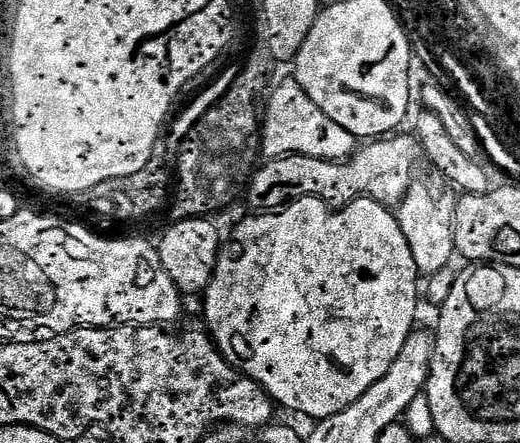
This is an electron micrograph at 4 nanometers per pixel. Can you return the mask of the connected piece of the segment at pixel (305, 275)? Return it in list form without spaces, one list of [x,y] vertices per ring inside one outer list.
[[[304,195],[301,199],[285,204],[276,213],[253,213],[233,231],[233,236],[224,240],[217,255],[215,273],[209,287],[203,293],[205,299],[205,319],[209,322],[208,334],[217,345],[217,350],[241,374],[253,379],[269,394],[274,404],[298,411],[312,421],[320,421],[347,409],[356,399],[363,397],[371,385],[375,385],[391,369],[399,349],[415,329],[417,319],[417,279],[419,272],[411,255],[411,246],[403,235],[396,214],[383,203],[368,197],[354,199],[346,207],[330,209],[322,199]]]

